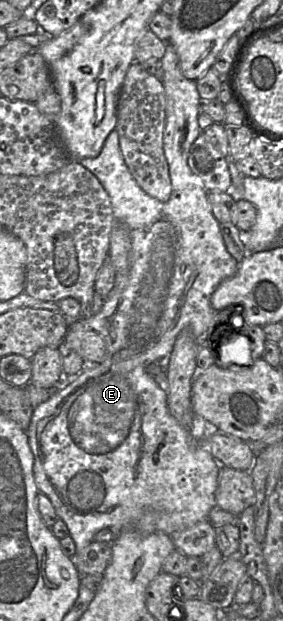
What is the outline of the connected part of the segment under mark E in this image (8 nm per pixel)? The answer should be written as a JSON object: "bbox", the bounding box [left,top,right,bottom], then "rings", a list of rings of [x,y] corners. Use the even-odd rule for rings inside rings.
{"bbox":[27,44,239,553],"rings":[[[167,44],[164,57],[161,59],[164,76],[162,79],[166,97],[166,126],[164,130],[163,146],[165,158],[169,166],[172,191],[169,199],[165,202],[148,195],[137,183],[128,166],[125,163],[120,149],[118,131],[113,130],[107,137],[101,153],[95,158],[84,158],[79,162],[86,169],[91,171],[100,181],[108,193],[113,208],[113,215],[116,221],[124,223],[130,231],[131,251],[129,265],[126,271],[116,273],[114,287],[104,298],[104,303],[98,313],[90,317],[79,318],[95,330],[106,344],[106,355],[101,362],[85,362],[81,371],[74,377],[64,377],[58,384],[57,390],[43,403],[34,408],[30,424],[27,428],[27,437],[30,449],[33,453],[33,474],[38,490],[45,494],[53,504],[58,518],[62,519],[68,527],[69,536],[76,546],[76,553],[81,552],[92,541],[95,534],[108,528],[115,534],[115,538],[124,530],[135,530],[140,533],[150,534],[164,532],[169,536],[175,532],[184,530],[201,521],[208,521],[211,509],[216,506],[215,491],[218,485],[218,474],[220,464],[210,453],[204,441],[195,439],[188,427],[182,426],[171,414],[167,393],[147,372],[147,366],[161,358],[168,356],[174,346],[177,337],[182,332],[189,332],[193,338],[198,339],[210,326],[219,310],[212,308],[210,298],[218,285],[224,280],[232,277],[238,270],[239,262],[228,252],[220,230],[220,223],[214,217],[211,205],[207,197],[202,180],[195,175],[188,165],[188,155],[192,144],[203,133],[199,126],[199,115],[202,112],[202,99],[199,95],[197,82],[187,79],[181,71],[180,62],[171,62],[172,44]]]}

